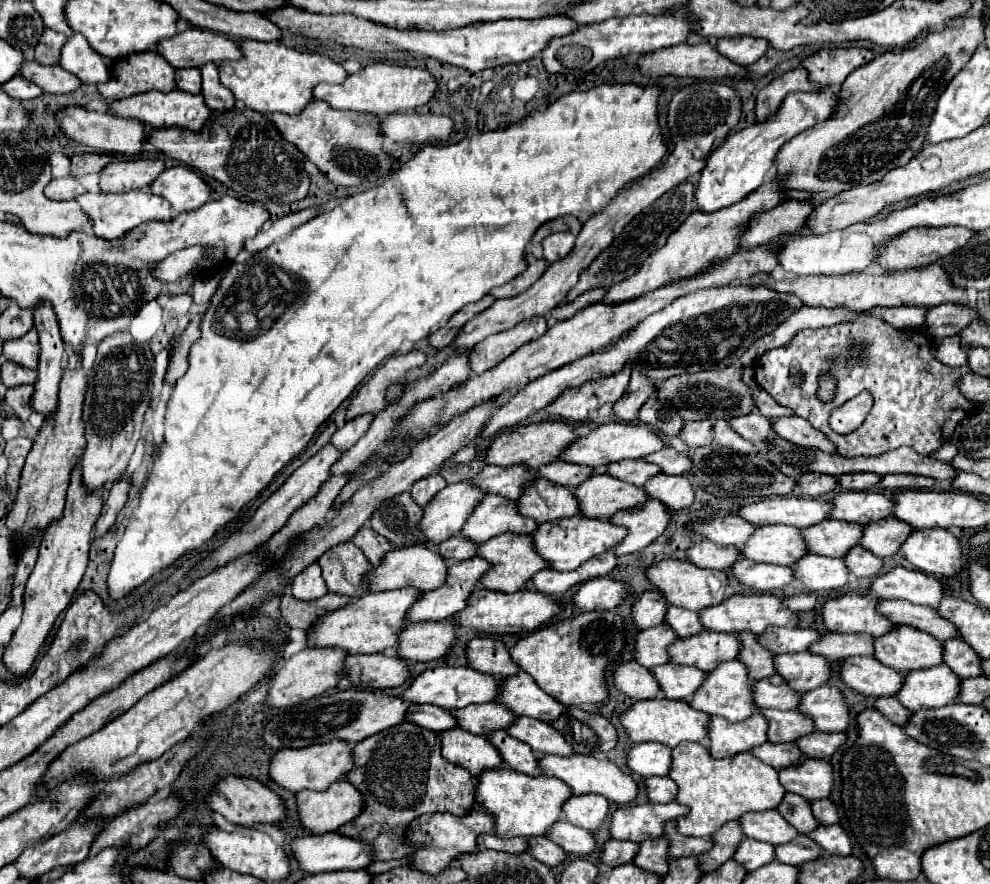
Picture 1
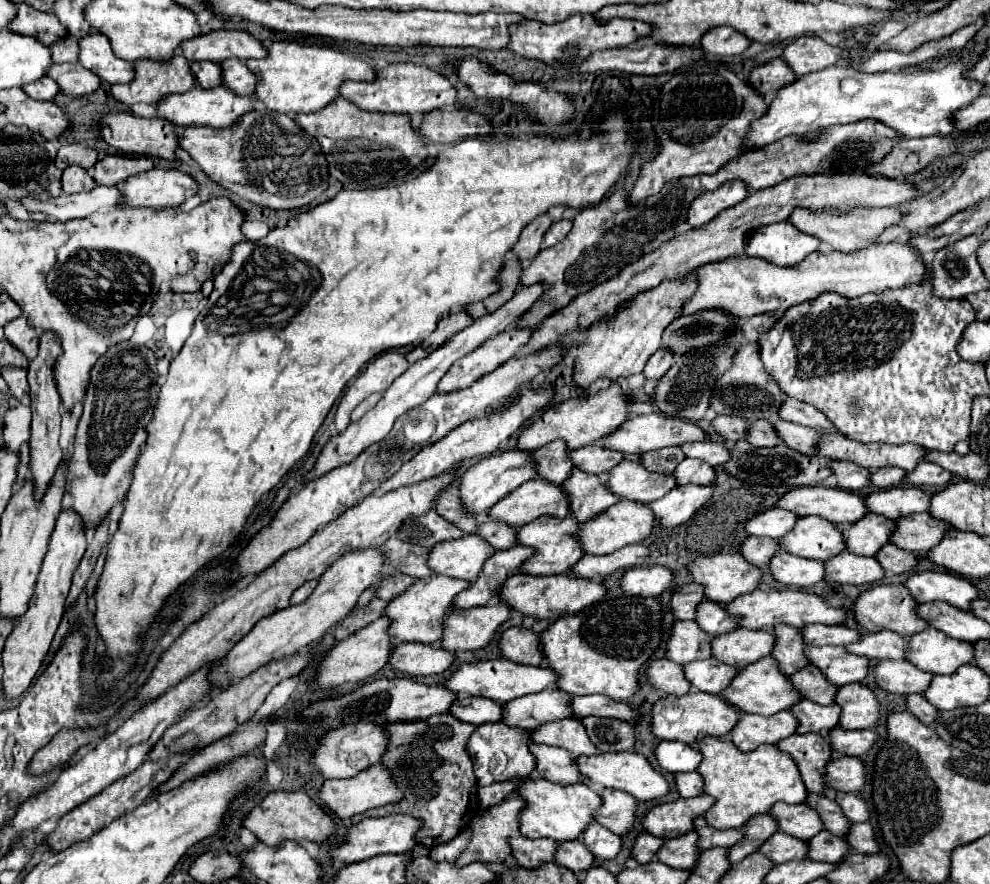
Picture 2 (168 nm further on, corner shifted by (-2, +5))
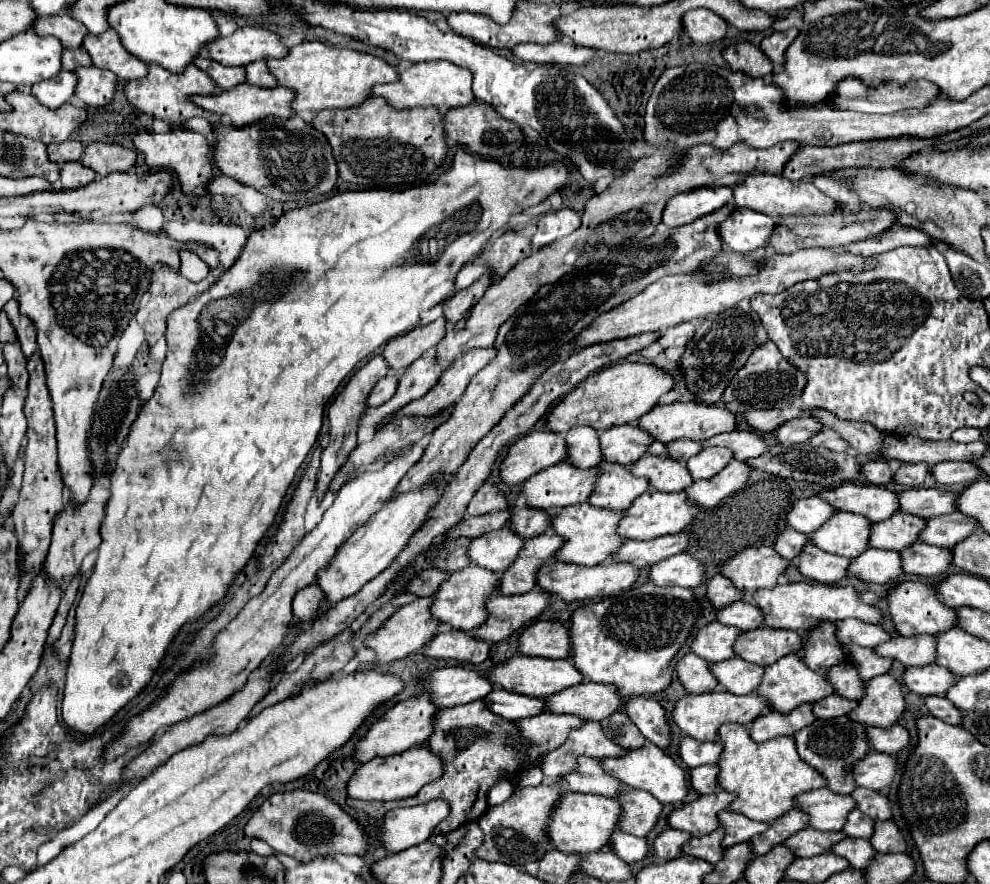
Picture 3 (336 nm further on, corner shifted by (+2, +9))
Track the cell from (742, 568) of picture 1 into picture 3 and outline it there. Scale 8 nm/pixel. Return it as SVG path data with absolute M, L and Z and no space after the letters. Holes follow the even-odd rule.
M807 545L807 551L799 555L799 571L819 583L837 583L847 577L851 559L827 553L815 545Z

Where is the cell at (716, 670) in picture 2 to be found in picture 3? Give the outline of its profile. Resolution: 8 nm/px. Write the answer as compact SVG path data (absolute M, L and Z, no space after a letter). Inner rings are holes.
M741 657L723 661L723 663L713 663L711 671L713 671L713 675L717 675L719 687L733 695L755 693L761 685L761 677L765 673L763 667L743 661Z

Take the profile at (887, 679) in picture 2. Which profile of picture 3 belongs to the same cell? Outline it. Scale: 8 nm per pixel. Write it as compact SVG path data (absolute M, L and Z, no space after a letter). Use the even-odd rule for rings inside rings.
M941 665L927 667L907 667L903 675L903 683L909 691L919 695L947 695L947 691L957 683L957 675L947 671Z

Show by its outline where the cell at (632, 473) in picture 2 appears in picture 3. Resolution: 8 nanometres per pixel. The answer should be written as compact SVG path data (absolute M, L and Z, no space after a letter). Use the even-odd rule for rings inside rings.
M645 455L643 459L639 459L639 463L631 465L631 471L635 471L635 475L639 477L651 479L651 487L665 493L677 493L693 485L693 477L687 465L671 457Z

